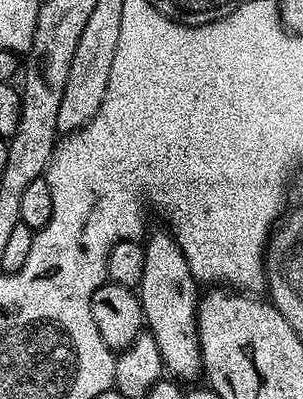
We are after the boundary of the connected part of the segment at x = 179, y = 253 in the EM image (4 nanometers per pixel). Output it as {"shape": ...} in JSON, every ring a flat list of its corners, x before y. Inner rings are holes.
{"shape":[[150,232,144,238,145,258,143,259,143,279,139,286,141,315,148,332,153,334,163,355,166,370,178,382,193,381,202,376,201,344,197,330,197,302,199,282,194,277,179,243,172,233]]}

